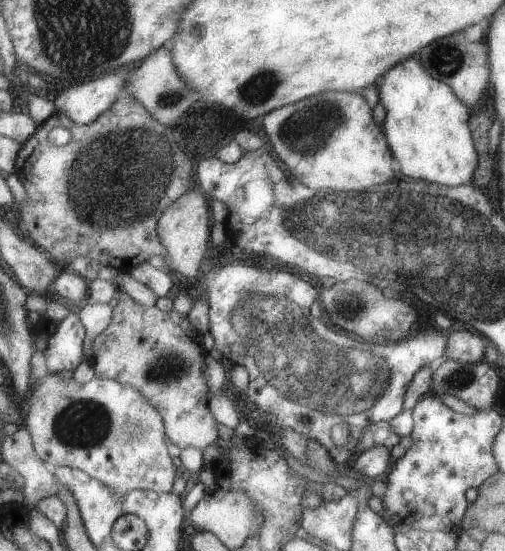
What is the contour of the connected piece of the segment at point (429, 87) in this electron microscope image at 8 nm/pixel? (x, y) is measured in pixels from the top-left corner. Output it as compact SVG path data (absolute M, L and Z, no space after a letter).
M410 55L398 61L379 78L377 92L379 102L385 108L385 121L382 129L394 154L398 176L424 179L429 183L449 187L471 182L478 164L478 153L469 127L472 110L456 96L456 93L447 84L432 78L424 68L422 61L414 55Z

